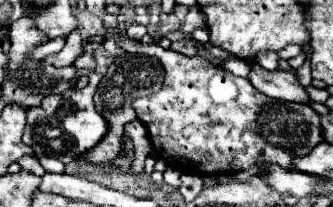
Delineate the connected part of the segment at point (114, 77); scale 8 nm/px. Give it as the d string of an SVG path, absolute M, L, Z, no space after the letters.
M122 54L120 58L116 58L114 64L108 68L106 76L100 80L96 94L94 94L94 102L98 106L98 112L102 112L102 116L106 116L106 120L110 120L110 136L106 136L106 140L102 140L102 144L98 144L98 148L92 148L92 152L80 156L80 160L94 162L94 164L112 162L120 152L124 124L136 120L132 100L158 92L162 88L162 80L164 80L164 70L162 70L162 66L158 66L158 60L154 60L154 58L130 56L130 54Z

